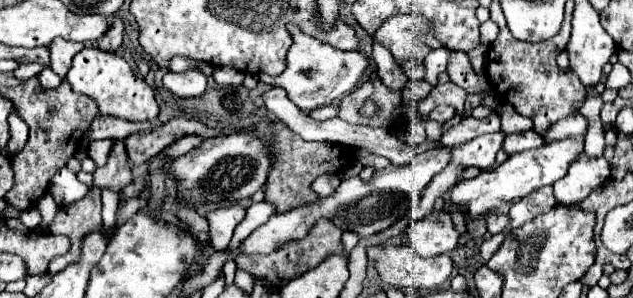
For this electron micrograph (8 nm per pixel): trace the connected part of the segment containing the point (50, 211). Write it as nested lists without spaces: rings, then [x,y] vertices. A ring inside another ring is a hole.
[[[50,193],[42,195],[42,199],[36,203],[36,207],[38,207],[38,209],[40,209],[40,213],[42,213],[42,225],[44,225],[44,227],[48,227],[48,225],[54,221],[56,213],[58,213],[58,207],[56,207],[56,203],[54,203],[52,195],[50,195]]]

